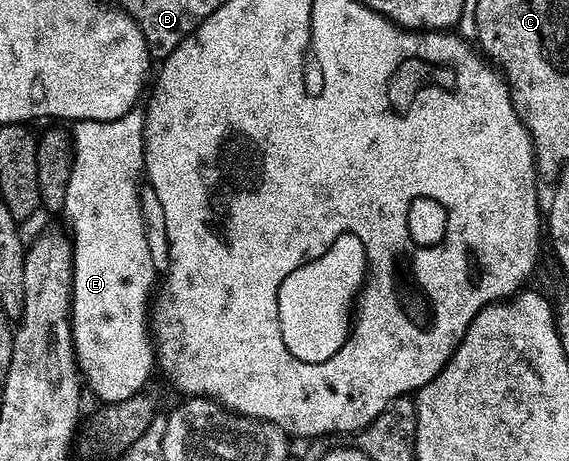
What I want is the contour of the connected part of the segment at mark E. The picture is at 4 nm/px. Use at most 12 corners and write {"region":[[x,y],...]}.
{"region":[[143,116],[85,120],[71,221],[71,335],[103,404],[157,366],[139,186]]}

